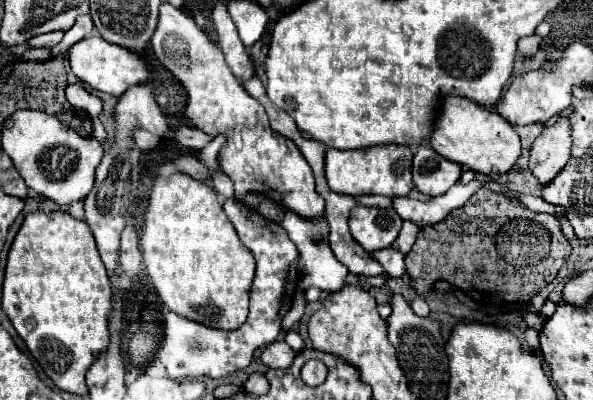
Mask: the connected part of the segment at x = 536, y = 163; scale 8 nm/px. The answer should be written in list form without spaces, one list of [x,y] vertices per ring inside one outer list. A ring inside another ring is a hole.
[[[559,119],[553,127],[545,129],[531,147],[529,169],[541,185],[549,185],[555,175],[567,165],[571,149],[569,121]]]

